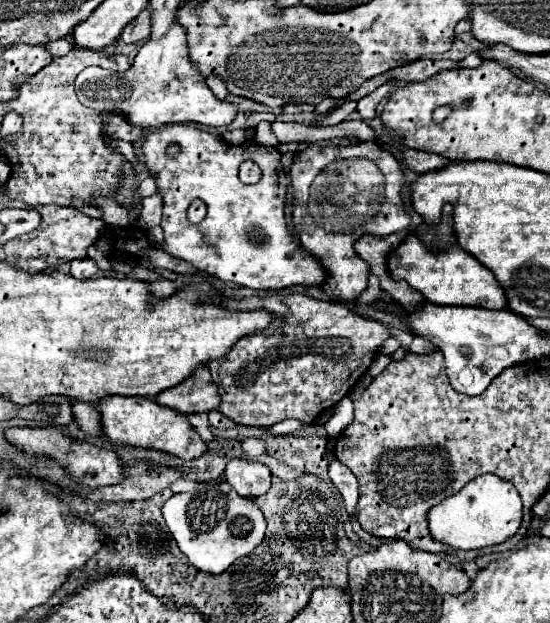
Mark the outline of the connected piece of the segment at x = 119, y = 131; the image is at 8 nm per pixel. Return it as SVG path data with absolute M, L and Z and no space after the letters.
M113 114L113 116L115 116L113 120L109 120L109 122L103 124L105 132L109 136L115 136L117 140L125 140L125 142L131 142L131 144L139 142L145 136L145 130L129 124L123 116L119 116L119 114Z

